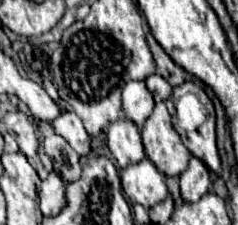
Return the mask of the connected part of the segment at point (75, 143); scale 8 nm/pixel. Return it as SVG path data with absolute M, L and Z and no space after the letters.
M62 111L62 115L58 119L52 121L56 127L56 133L62 135L80 157L92 157L92 143L90 143L90 135L86 133L82 119L76 113L68 113Z

